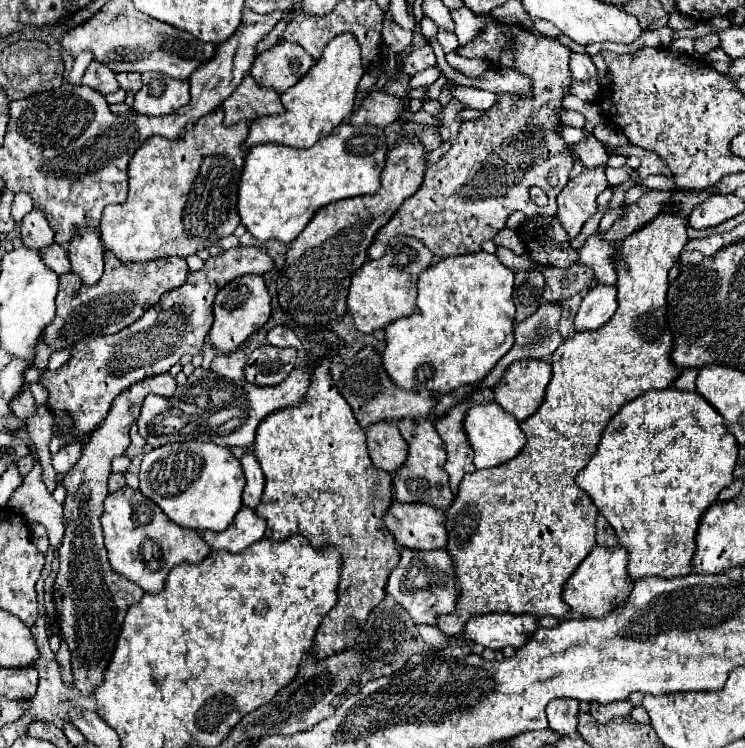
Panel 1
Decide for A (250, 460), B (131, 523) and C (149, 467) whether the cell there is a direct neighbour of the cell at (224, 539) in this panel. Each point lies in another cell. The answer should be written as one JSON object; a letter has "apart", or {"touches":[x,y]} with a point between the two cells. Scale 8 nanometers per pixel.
{"A":{"touches":[248,507]},"B":{"touches":[205,542]},"C":{"touches":[227,526]}}

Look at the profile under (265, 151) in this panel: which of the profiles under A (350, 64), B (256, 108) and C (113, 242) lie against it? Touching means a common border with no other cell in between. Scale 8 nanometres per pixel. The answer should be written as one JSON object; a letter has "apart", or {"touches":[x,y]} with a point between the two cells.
{"A":{"touches":[297,147]},"B":"apart","C":{"touches":[238,187]}}

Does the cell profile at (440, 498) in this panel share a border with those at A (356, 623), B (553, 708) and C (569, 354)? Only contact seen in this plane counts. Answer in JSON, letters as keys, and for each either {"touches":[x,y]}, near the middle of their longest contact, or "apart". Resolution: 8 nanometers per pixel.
{"A":{"touches":[392,487]},"B":"apart","C":{"touches":[451,502]}}

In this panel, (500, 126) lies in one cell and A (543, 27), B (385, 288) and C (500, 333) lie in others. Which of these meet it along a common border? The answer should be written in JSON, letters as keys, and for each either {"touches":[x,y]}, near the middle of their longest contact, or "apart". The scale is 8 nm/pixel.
{"A":{"touches":[549,37]},"B":{"touches":[405,235]},"C":{"touches":[461,254]}}

